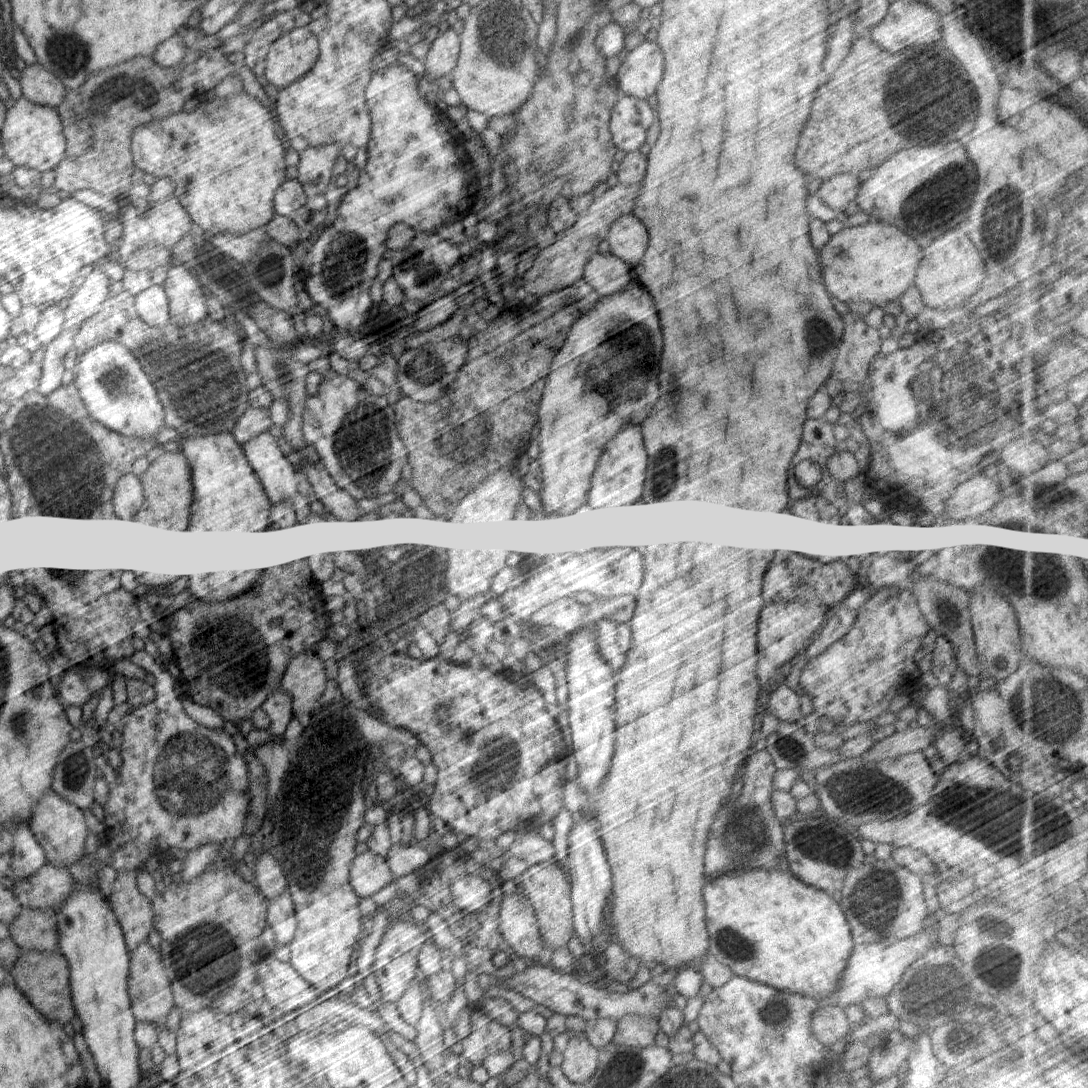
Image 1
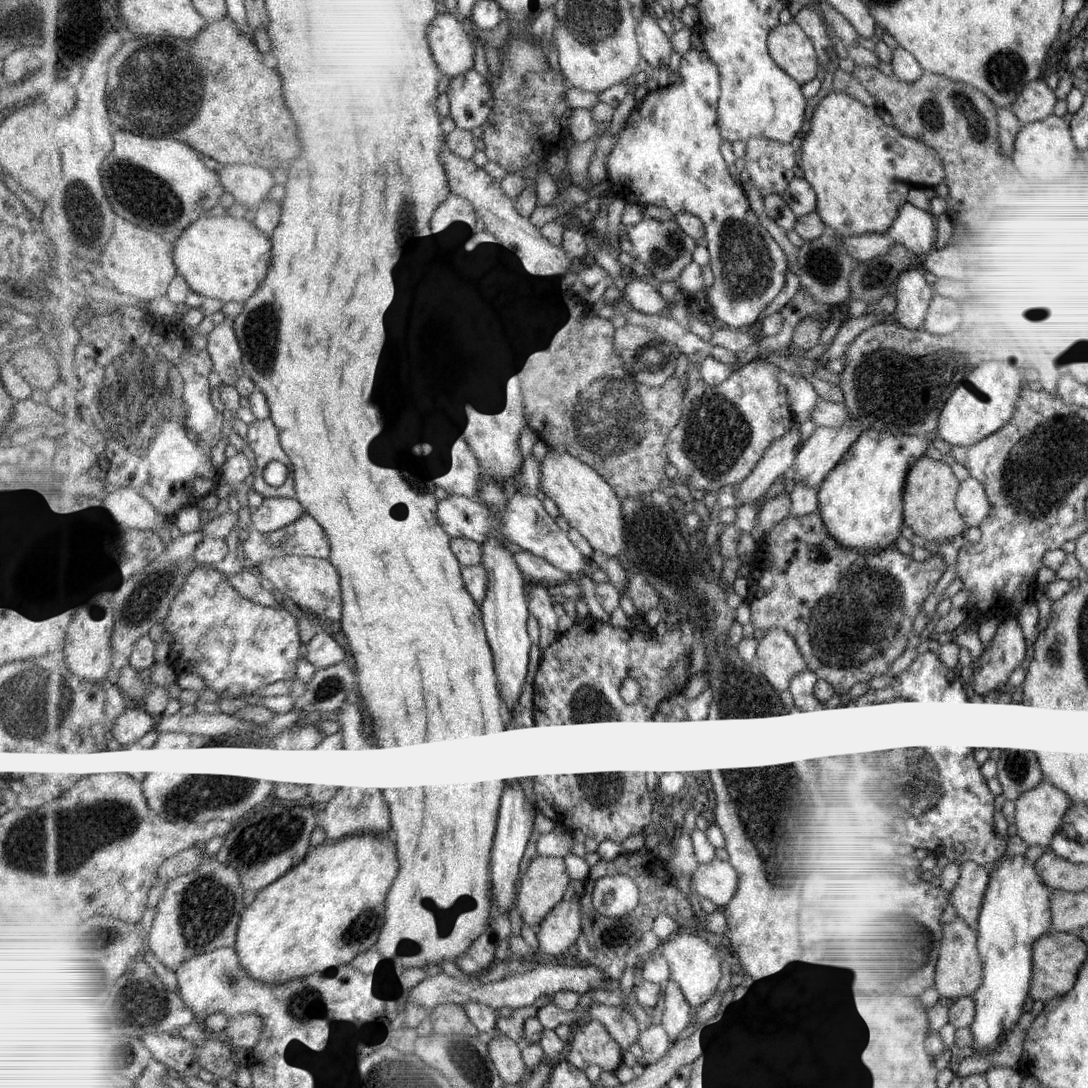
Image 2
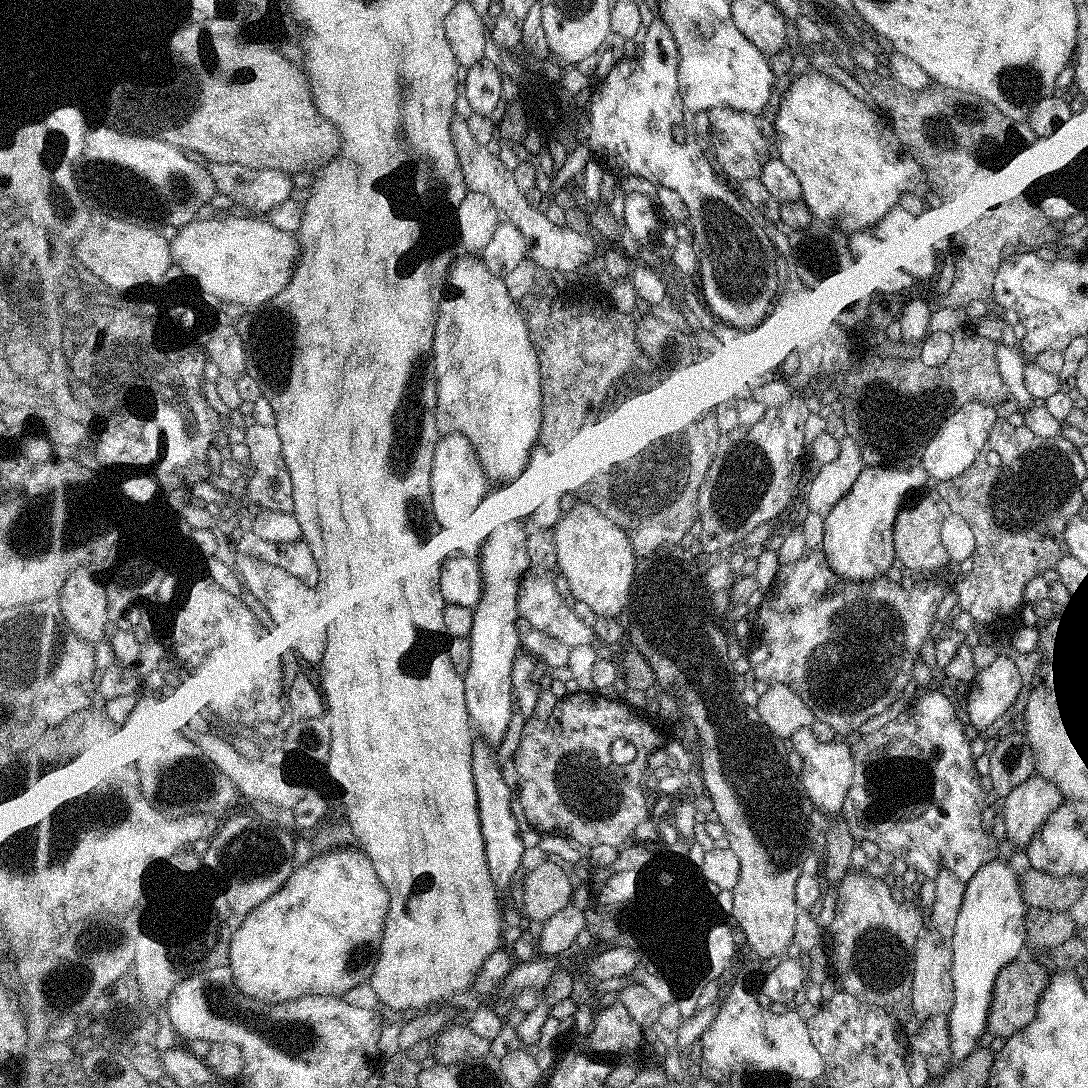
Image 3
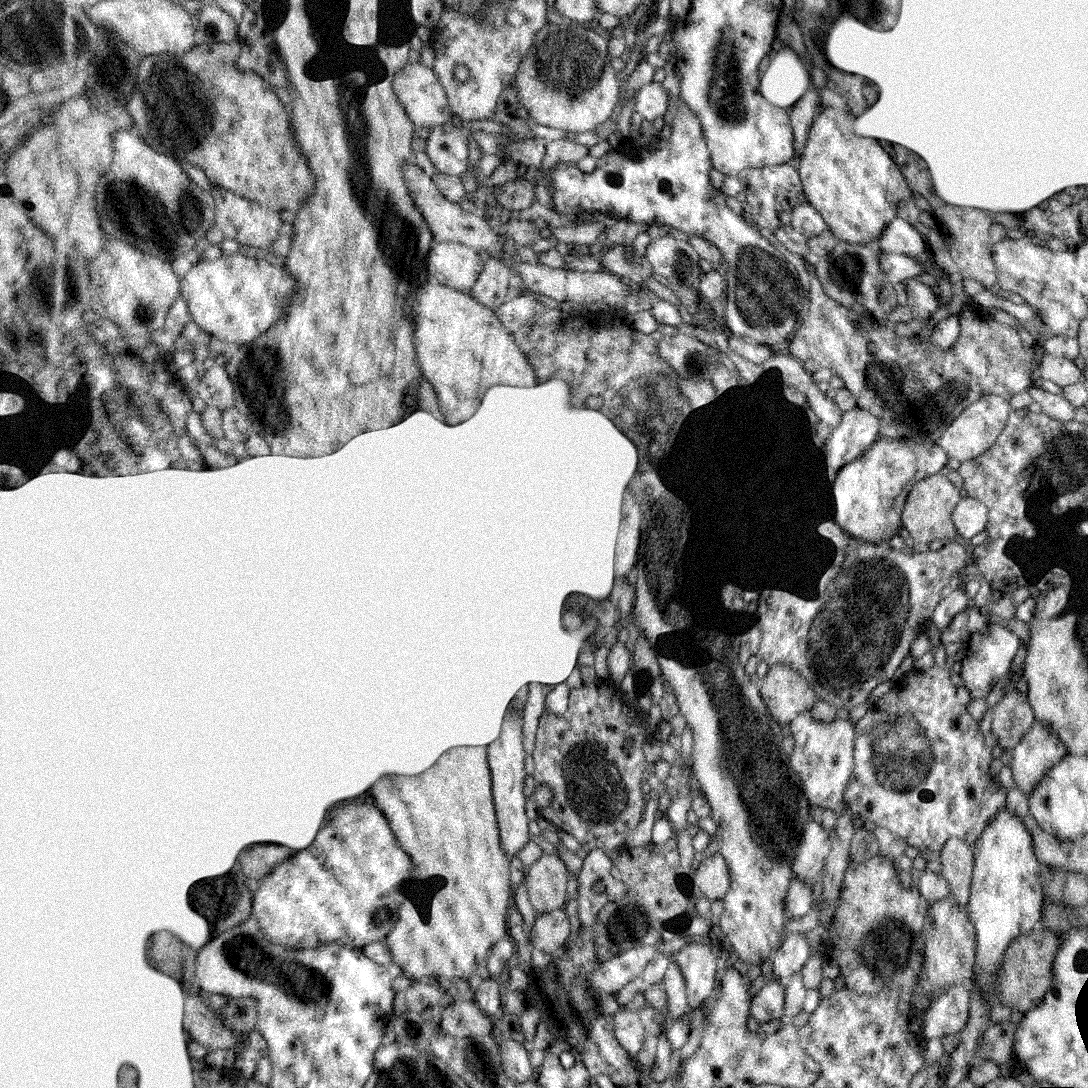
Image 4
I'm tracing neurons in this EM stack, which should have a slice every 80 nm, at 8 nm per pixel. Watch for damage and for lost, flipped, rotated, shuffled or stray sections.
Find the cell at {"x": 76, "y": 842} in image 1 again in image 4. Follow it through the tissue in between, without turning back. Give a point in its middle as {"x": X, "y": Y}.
{"x": 1040, "y": 748}

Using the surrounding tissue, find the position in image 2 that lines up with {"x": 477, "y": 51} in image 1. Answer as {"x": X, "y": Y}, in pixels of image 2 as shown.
{"x": 617, "y": 29}

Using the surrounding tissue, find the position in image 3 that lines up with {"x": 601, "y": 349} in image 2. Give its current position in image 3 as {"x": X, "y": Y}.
{"x": 623, "y": 348}

